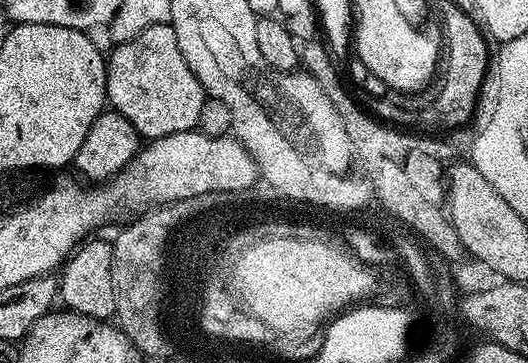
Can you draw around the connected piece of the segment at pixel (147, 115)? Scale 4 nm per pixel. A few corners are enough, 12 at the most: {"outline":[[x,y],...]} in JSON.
{"outline":[[170,23],[115,43],[109,107],[143,141],[197,129],[208,97]]}

